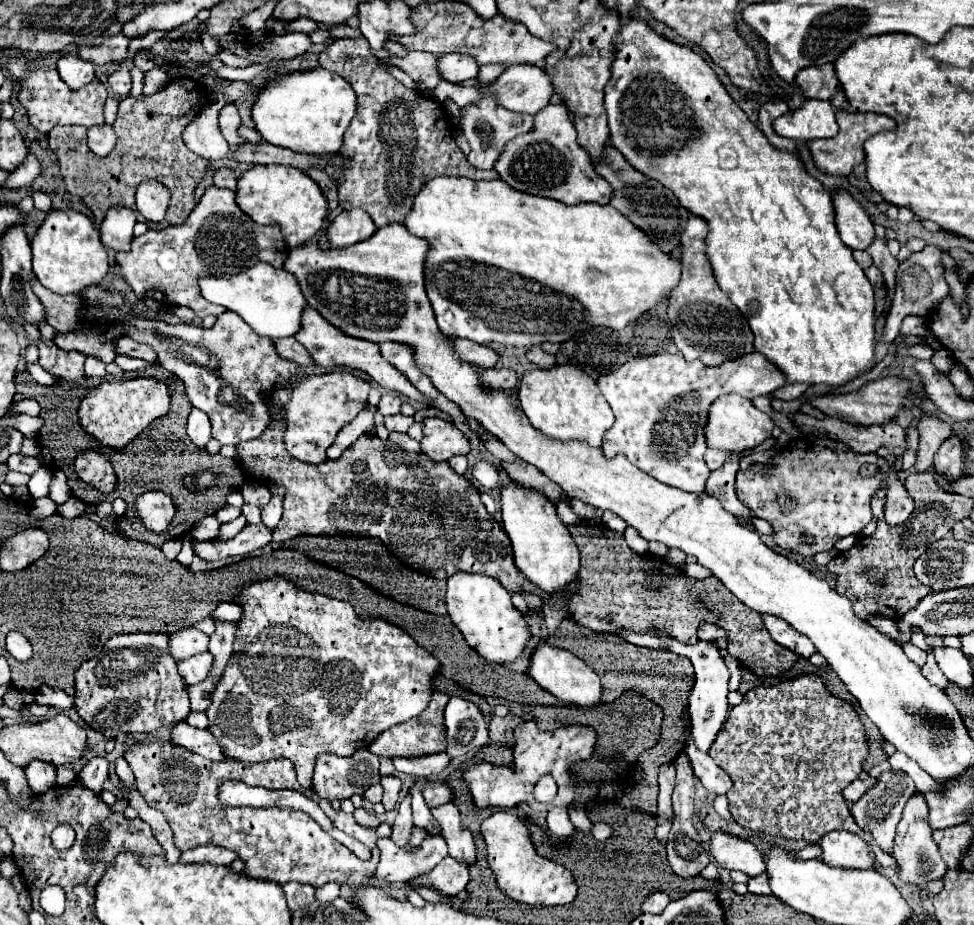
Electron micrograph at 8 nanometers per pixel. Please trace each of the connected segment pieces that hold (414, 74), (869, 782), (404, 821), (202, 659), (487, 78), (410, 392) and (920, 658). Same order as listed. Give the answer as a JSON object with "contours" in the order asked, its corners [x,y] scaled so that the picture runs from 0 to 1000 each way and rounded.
{"contours":[[[[420,56],[416,61],[395,61],[389,63],[393,69],[412,74],[414,78],[418,78],[428,91],[432,99],[443,99],[445,93],[451,91],[451,82],[449,82],[449,74],[445,74],[445,69],[449,67],[447,58],[440,56]]],[[[878,841],[878,843],[866,854],[866,861],[868,861],[868,865],[870,865],[872,869],[874,869],[874,867],[880,867],[896,848],[898,848],[898,841],[888,841],[888,843]]],[[[416,861],[416,865],[410,869],[410,878],[403,891],[403,908],[408,915],[416,915],[416,919],[424,919],[420,915],[420,904],[424,897],[424,886],[422,886],[422,861]]],[[[215,705],[196,709],[192,714],[182,716],[182,726],[192,739],[202,739],[210,735],[210,729],[215,729],[215,722],[219,718],[219,709]]],[[[504,69],[504,71],[494,71],[492,74],[492,80],[490,80],[490,86],[492,91],[502,91],[502,89],[508,89],[516,78],[521,76],[521,71],[516,74],[514,69]]],[[[315,331],[311,342],[309,342],[309,355],[307,359],[303,361],[305,370],[309,374],[313,374],[313,378],[319,383],[321,391],[330,398],[334,398],[336,402],[338,400],[344,400],[346,396],[350,398],[367,398],[367,400],[373,400],[375,404],[379,404],[383,409],[385,415],[389,415],[395,424],[406,424],[406,426],[412,426],[416,428],[418,432],[422,435],[432,435],[432,437],[438,437],[440,435],[424,419],[424,415],[420,415],[420,411],[416,411],[410,402],[406,402],[406,398],[401,394],[395,394],[395,389],[391,389],[389,381],[387,381],[387,372],[383,370],[375,370],[375,368],[367,368],[367,365],[360,365],[360,363],[352,363],[350,357],[338,352],[338,348],[334,348],[334,344],[330,344],[330,339]]],[[[933,694],[933,696],[927,696],[927,705],[929,705],[929,707],[933,709],[933,714],[937,714],[944,722],[948,722],[952,707],[950,707],[946,701],[941,701],[941,698],[937,698],[937,696]]]]}

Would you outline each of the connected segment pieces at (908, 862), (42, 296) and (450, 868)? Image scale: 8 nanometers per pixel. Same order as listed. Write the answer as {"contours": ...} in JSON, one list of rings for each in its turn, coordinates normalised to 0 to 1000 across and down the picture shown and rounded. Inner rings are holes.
{"contours":[[[[941,856],[941,858],[937,858],[937,863],[933,863],[933,867],[927,876],[927,884],[921,893],[921,902],[919,902],[919,910],[917,910],[915,925],[921,930],[921,943],[923,943],[925,954],[933,956],[933,958],[948,958],[954,951],[964,951],[974,941],[962,919],[962,912],[956,906],[958,897],[954,895],[950,882],[952,882],[952,869],[950,869],[948,861]]],[[[36,298],[32,301],[32,311],[46,333],[48,350],[52,350],[59,359],[69,359],[71,355],[75,355],[75,350],[79,348],[79,320],[56,318],[44,311]]],[[[457,925],[445,938],[445,943],[440,947],[430,947],[428,951],[422,951],[422,954],[445,960],[445,962],[461,966],[461,969],[469,969],[482,956],[482,941],[477,934],[469,932],[467,928]]]]}

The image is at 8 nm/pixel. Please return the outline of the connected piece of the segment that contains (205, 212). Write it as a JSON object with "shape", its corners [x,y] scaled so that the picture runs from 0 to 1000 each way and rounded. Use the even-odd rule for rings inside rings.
{"shape":[[[217,201],[210,205],[190,242],[163,251],[151,249],[147,255],[137,257],[132,272],[120,272],[120,283],[124,283],[128,305],[143,322],[153,322],[155,316],[155,322],[165,329],[192,331],[202,339],[202,344],[210,344],[215,339],[227,342],[231,333],[215,329],[206,320],[202,298],[247,294],[254,288],[268,283],[270,277],[278,288],[291,290],[295,270],[297,268],[284,244],[262,242],[243,225],[239,205]]]}

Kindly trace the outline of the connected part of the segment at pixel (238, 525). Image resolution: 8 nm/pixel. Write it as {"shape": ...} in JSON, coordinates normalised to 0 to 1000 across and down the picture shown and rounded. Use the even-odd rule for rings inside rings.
{"shape":[[[245,558],[243,562],[229,566],[229,569],[227,569],[227,573],[225,573],[225,582],[237,582],[237,579],[241,579],[241,577],[252,569],[252,566],[254,566],[252,558]]]}

